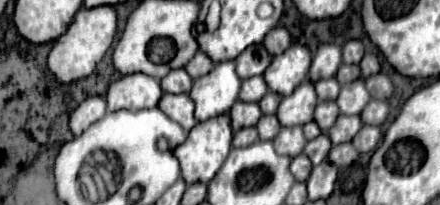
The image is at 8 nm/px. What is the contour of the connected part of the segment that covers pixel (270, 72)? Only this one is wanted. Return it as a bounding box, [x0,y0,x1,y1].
[264,43,310,95]

